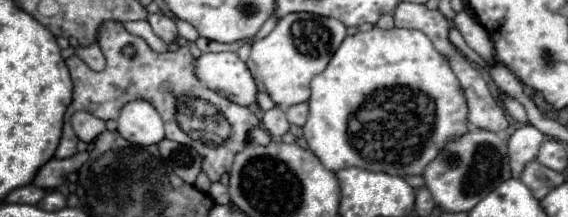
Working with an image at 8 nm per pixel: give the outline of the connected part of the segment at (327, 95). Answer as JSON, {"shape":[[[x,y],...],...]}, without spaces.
{"shape":[[[374,26],[366,32],[346,36],[334,52],[328,68],[312,78],[310,90],[310,114],[304,124],[304,140],[322,166],[332,172],[356,166],[368,172],[384,172],[400,178],[420,176],[446,148],[448,140],[456,140],[470,130],[468,104],[456,74],[444,56],[432,46],[430,38],[420,30],[382,30]]]}

